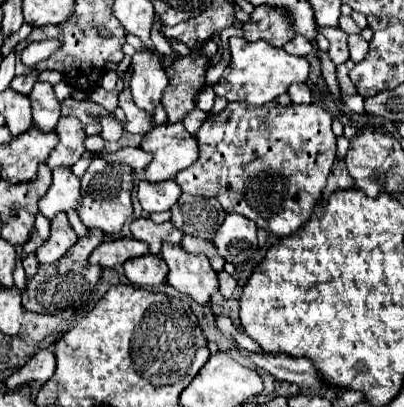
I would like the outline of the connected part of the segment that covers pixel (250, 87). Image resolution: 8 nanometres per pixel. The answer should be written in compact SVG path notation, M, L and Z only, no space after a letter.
M233 36L229 39L229 49L232 51L232 63L224 69L222 79L214 85L216 95L226 97L228 101L246 101L252 105L264 105L274 101L278 95L286 93L290 83L306 81L310 63L304 57L290 55L284 49L272 47L266 41L248 43L242 37Z

